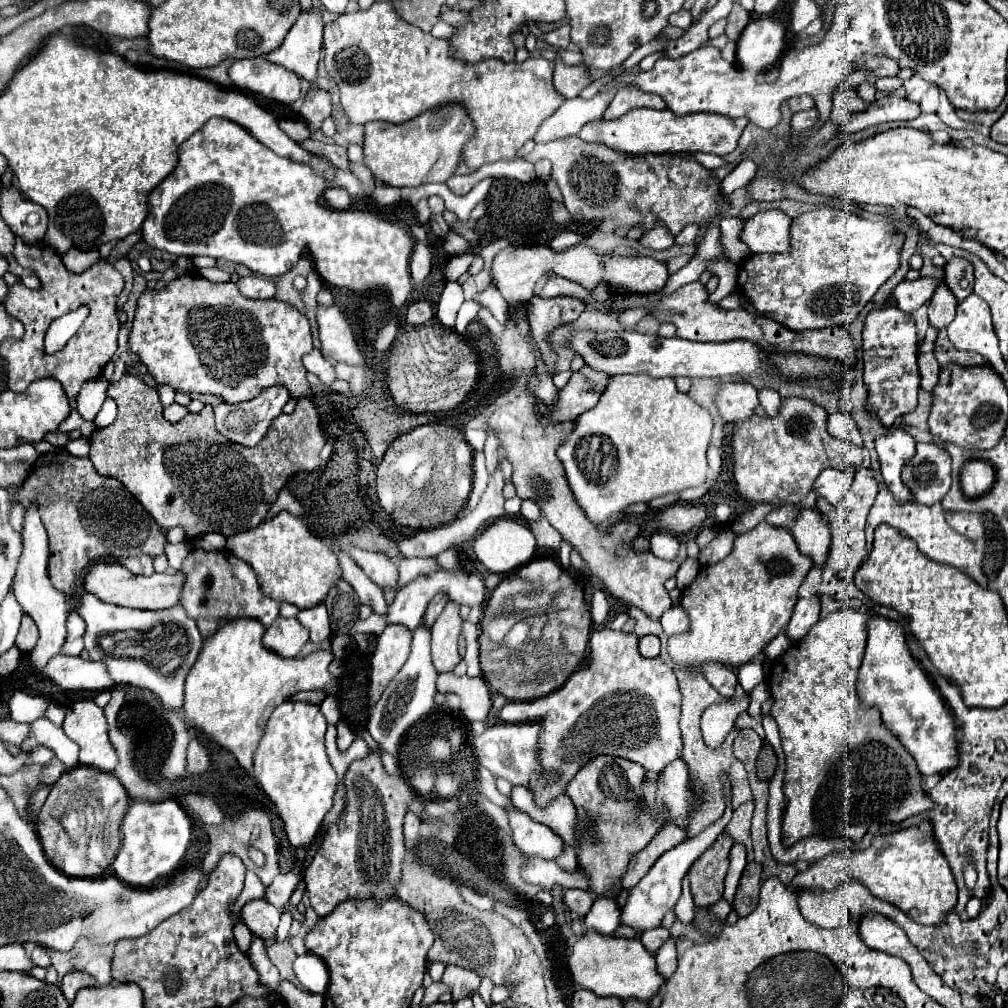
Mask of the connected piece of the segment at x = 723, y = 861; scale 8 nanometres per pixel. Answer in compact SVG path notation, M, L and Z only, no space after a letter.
M720 834L716 842L692 864L688 878L692 886L692 896L696 906L712 906L722 898L722 882L728 868L728 852L732 848L732 838Z

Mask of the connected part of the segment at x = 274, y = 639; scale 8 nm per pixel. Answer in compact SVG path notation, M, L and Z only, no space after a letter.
M278 616L264 634L264 646L286 658L296 656L306 640L308 632L306 628L302 628L302 624L298 624L296 618Z

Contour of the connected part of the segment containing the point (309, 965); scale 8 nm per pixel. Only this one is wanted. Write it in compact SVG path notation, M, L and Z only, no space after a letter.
M306 954L306 956L298 956L294 962L294 972L296 978L300 980L300 984L314 994L324 994L328 990L330 984L330 972L324 964L322 958L318 958L316 954Z

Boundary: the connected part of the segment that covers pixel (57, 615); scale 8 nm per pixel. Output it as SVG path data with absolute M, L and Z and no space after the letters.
M30 504L24 510L24 524L22 524L22 554L18 558L16 574L14 574L14 584L12 592L22 606L22 612L28 614L38 630L40 630L40 640L38 640L34 649L30 652L32 666L42 668L52 656L58 654L64 638L66 638L66 616L68 616L68 604L64 600L64 594L58 592L50 584L48 576L48 536L46 530L40 522L40 512L38 504Z

